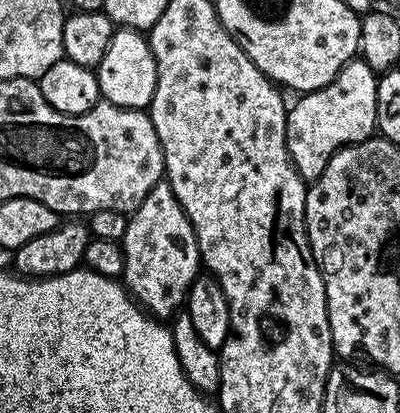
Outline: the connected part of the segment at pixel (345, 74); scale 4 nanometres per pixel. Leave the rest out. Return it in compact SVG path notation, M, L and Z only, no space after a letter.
M353 59L338 71L336 78L326 87L315 89L312 93L297 96L296 102L291 102L288 109L288 122L286 123L286 151L298 171L298 175L306 183L317 181L326 171L326 163L344 145L357 145L365 141L367 137L377 132L376 127L376 104L378 103L378 91L376 83L378 73L368 66L363 59Z

